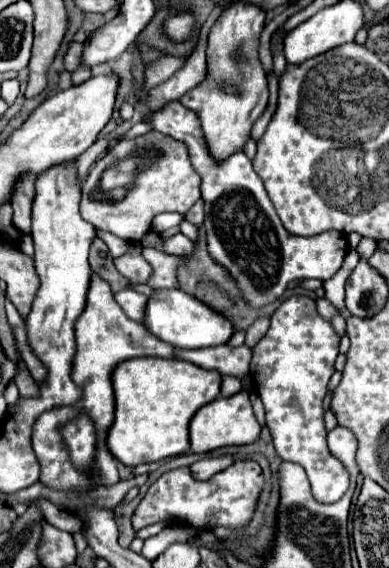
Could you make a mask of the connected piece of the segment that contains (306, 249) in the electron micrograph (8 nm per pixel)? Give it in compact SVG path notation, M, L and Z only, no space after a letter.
M171 101L147 115L143 121L159 133L187 143L191 163L203 179L201 195L205 199L203 227L207 231L207 247L213 259L229 269L249 305L263 307L279 299L285 293L287 283L293 279L327 281L339 271L347 253L345 235L339 231L325 231L313 237L297 237L287 233L261 177L255 173L247 155L241 151L231 155L227 161L213 159L205 145L199 117L191 109L183 107L179 101Z

